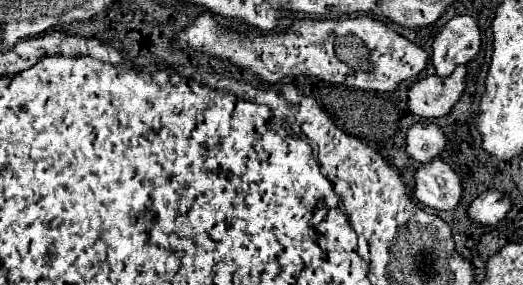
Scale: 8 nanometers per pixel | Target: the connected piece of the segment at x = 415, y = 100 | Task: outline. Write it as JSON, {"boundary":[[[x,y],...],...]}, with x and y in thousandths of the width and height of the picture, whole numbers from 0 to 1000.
{"boundary":[[[881,225],[862,267],[813,267],[786,288],[778,316],[778,372],[790,400],[809,414],[839,414],[862,393],[866,365],[881,344],[889,309],[893,239]]]}

